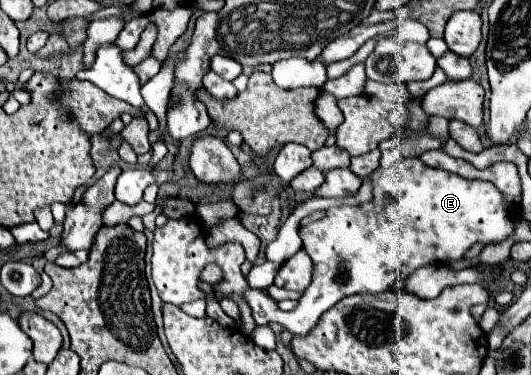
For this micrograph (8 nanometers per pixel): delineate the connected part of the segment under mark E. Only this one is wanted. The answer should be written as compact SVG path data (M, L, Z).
M403 158L393 168L385 170L381 178L375 184L373 200L359 206L339 206L329 208L327 216L323 220L311 222L307 226L299 228L299 236L303 240L303 250L309 254L309 258L315 264L313 282L305 290L303 298L299 300L297 308L291 312L283 312L277 308L277 304L265 296L263 292L251 292L245 290L243 298L245 304L251 306L251 314L257 322L257 326L265 326L271 322L279 322L285 328L289 328L297 336L307 336L311 328L315 328L319 316L333 304L337 304L341 298L359 294L359 292L385 292L397 286L397 280L405 278L409 272L427 266L427 264L445 264L449 260L461 260L463 254L475 244L475 242L503 242L513 234L515 222L507 218L507 208L503 194L491 184L483 180L468 180L449 174L445 170L435 170L425 164L421 164L419 158Z

